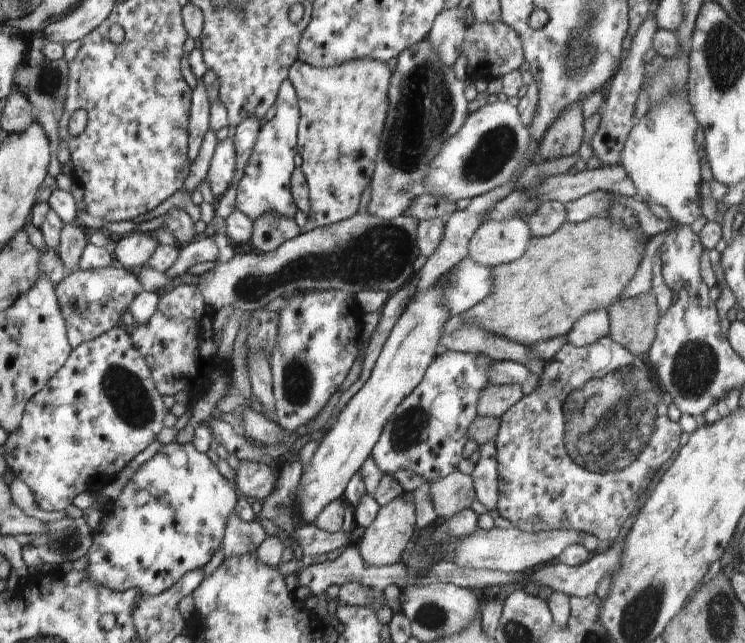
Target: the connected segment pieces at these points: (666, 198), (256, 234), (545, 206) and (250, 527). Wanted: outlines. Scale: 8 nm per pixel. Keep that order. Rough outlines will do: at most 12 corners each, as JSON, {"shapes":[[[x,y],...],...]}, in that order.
{"shapes":[[[685,86],[634,121],[620,164],[636,201],[702,215]],[[268,212],[253,222],[250,242],[266,253],[302,231],[294,218]],[[544,201],[526,221],[532,237],[547,237],[565,220],[566,207]],[[228,517],[224,559],[255,551],[267,534],[259,522]]]}

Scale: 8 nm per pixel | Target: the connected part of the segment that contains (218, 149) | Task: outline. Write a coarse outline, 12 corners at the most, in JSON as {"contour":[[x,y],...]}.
{"contour":[[230,138],[215,146],[205,181],[218,199],[235,171]]}

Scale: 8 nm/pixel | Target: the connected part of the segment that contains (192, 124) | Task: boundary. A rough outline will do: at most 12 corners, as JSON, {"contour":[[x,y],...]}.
{"contour":[[200,79],[191,92],[187,157],[198,156],[211,102]]}

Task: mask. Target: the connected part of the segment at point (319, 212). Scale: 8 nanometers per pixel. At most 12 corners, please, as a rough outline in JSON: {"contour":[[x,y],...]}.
{"contour":[[371,58],[287,78],[305,229],[354,216],[392,73]]}

